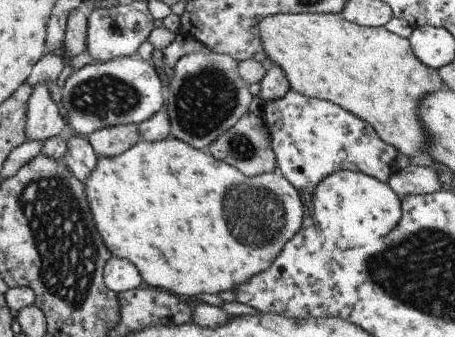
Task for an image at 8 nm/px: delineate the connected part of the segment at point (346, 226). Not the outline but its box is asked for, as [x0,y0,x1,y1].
[312,170,402,250]

